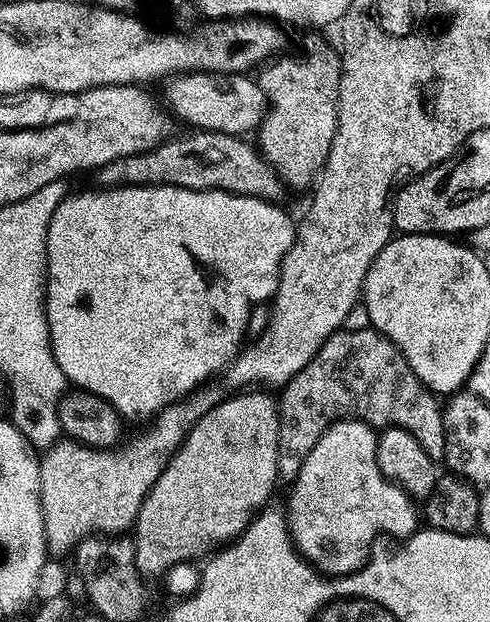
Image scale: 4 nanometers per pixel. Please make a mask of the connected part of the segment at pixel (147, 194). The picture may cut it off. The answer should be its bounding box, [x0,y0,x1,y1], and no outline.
[47,186,296,415]

